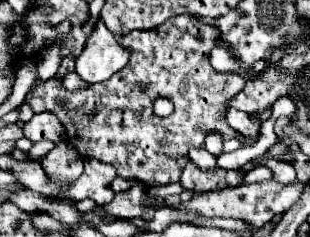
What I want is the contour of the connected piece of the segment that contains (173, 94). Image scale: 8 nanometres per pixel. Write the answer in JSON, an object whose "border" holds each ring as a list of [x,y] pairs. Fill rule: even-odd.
{"border":[[[174,16],[156,30],[132,30],[122,38],[122,44],[130,50],[130,62],[114,74],[108,82],[92,84],[86,90],[66,92],[58,80],[50,78],[34,88],[34,92],[26,98],[34,112],[54,112],[62,126],[66,128],[66,142],[78,150],[84,158],[96,158],[100,162],[112,164],[116,174],[126,180],[140,180],[148,186],[164,186],[172,182],[180,182],[180,174],[186,166],[188,150],[194,146],[204,146],[204,138],[208,132],[216,130],[224,140],[235,138],[242,145],[251,145],[249,139],[236,132],[226,124],[224,114],[228,108],[228,100],[242,92],[246,80],[234,72],[216,72],[210,64],[210,50],[218,42],[218,30],[214,26],[198,22],[194,16]],[[156,98],[168,98],[176,112],[166,118],[158,118],[152,112],[152,104]]]}

